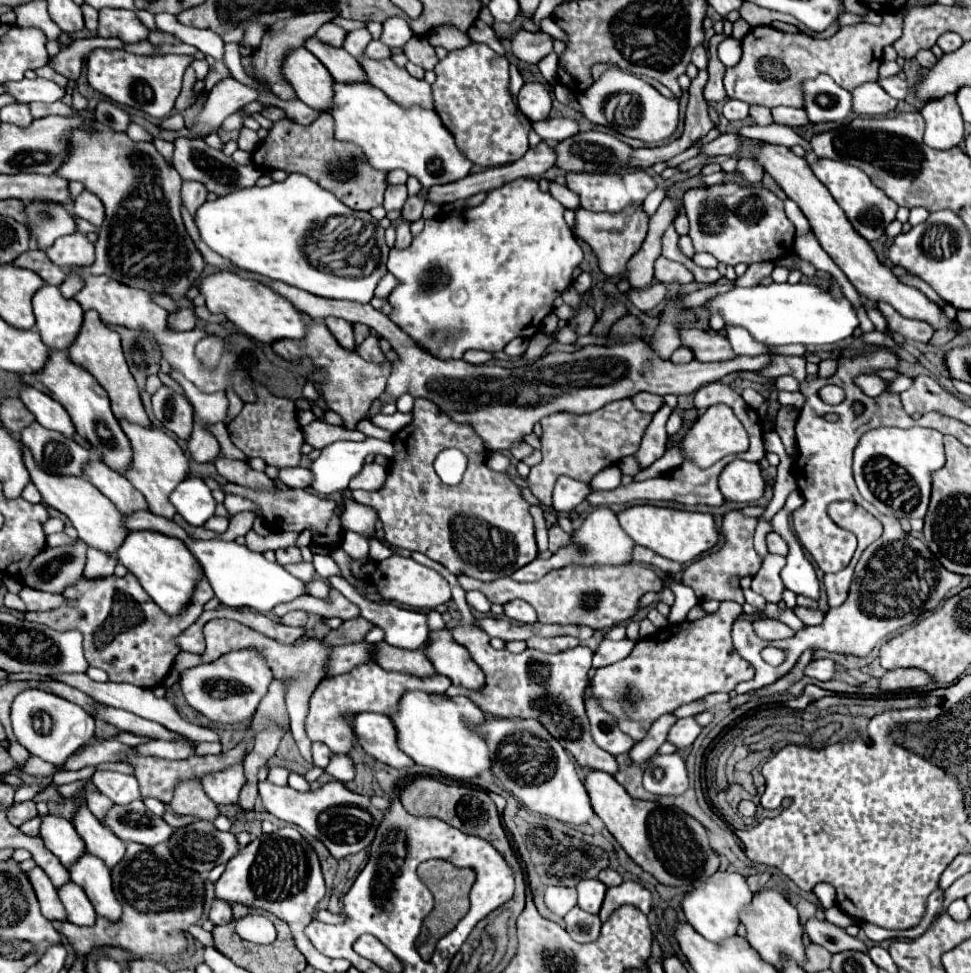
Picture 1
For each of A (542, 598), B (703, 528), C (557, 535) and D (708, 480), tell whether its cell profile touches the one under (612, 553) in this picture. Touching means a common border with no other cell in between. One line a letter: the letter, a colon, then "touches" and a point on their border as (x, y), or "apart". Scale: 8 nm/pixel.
A: touches (570, 565)
B: touches (624, 530)
C: touches (563, 545)
D: touches (601, 505)

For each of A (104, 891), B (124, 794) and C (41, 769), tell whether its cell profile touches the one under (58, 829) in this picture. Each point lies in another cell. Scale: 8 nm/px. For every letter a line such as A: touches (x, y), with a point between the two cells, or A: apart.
A: touches (77, 859)
B: apart
C: apart

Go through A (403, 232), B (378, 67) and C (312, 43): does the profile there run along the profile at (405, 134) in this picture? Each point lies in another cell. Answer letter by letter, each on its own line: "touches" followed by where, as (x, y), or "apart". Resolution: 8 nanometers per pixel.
A: apart
B: touches (395, 101)
C: touches (350, 81)

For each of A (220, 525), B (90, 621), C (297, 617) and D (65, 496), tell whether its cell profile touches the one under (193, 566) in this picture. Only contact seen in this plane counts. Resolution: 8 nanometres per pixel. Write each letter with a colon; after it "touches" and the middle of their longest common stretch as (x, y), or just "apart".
A: apart
B: touches (157, 603)
C: apart
D: touches (121, 543)

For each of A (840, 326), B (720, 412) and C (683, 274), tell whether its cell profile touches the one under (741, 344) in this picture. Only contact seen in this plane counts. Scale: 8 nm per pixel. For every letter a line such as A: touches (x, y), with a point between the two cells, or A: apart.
A: touches (749, 333)
B: apart
C: apart

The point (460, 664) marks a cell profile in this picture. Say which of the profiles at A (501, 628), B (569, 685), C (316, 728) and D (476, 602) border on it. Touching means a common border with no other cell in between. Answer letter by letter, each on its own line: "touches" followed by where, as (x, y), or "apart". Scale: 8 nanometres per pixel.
A: apart
B: touches (472, 661)
C: touches (445, 675)
D: apart

